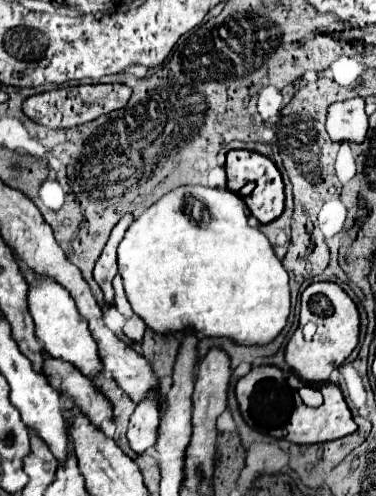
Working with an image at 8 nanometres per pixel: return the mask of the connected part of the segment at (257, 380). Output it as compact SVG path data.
M258 365L252 367L248 375L238 379L234 393L238 399L240 413L244 421L270 437L286 439L290 443L324 443L334 441L340 437L346 437L356 431L356 423L352 419L352 413L342 397L342 391L334 383L322 383L322 395L324 403L318 409L312 409L304 405L304 401L298 395L298 389L302 387L302 381L294 373L294 383L288 383L288 375L274 367L274 365Z

